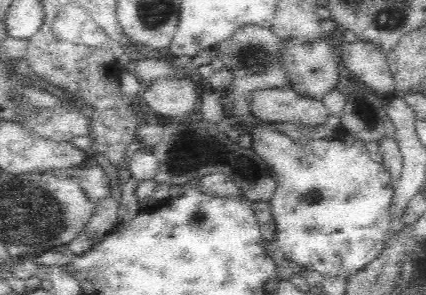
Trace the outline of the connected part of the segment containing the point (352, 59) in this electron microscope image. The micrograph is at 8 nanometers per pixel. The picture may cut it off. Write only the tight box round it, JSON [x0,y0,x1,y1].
[335,42,395,96]

